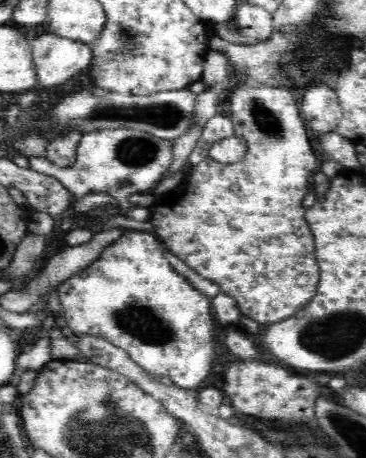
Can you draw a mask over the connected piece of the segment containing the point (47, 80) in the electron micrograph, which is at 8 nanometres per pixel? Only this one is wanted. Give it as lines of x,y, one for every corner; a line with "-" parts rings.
51,32
34,38
31,47
38,88
51,88
67,82
82,68
90,66
92,59
89,43

